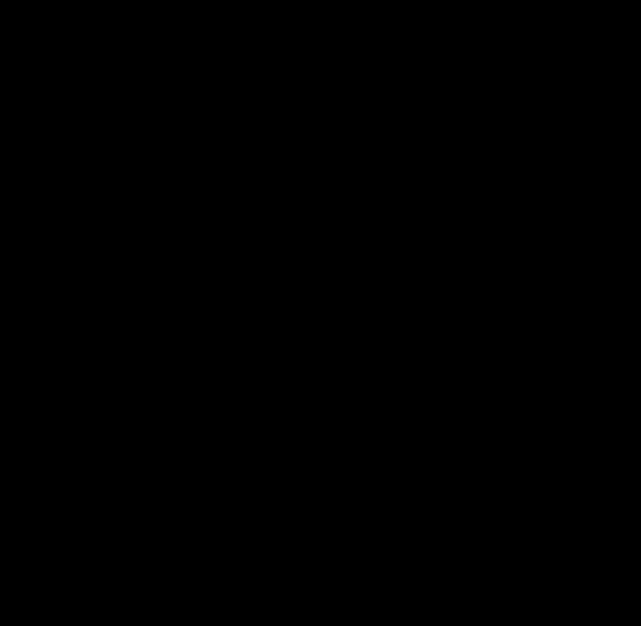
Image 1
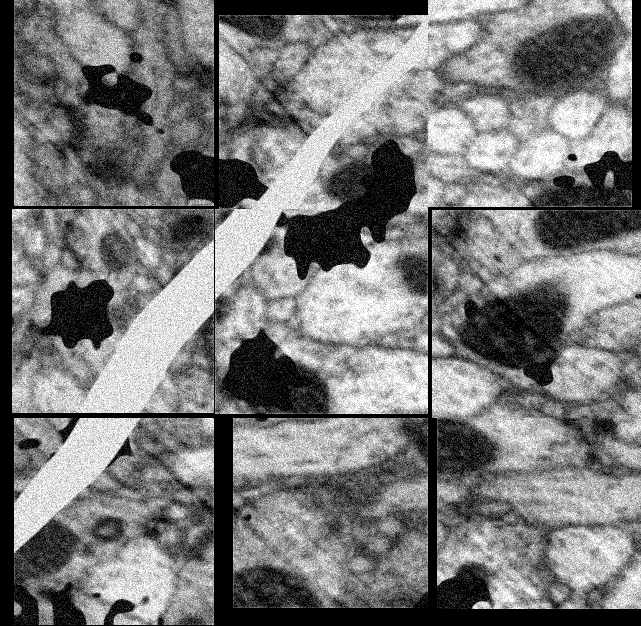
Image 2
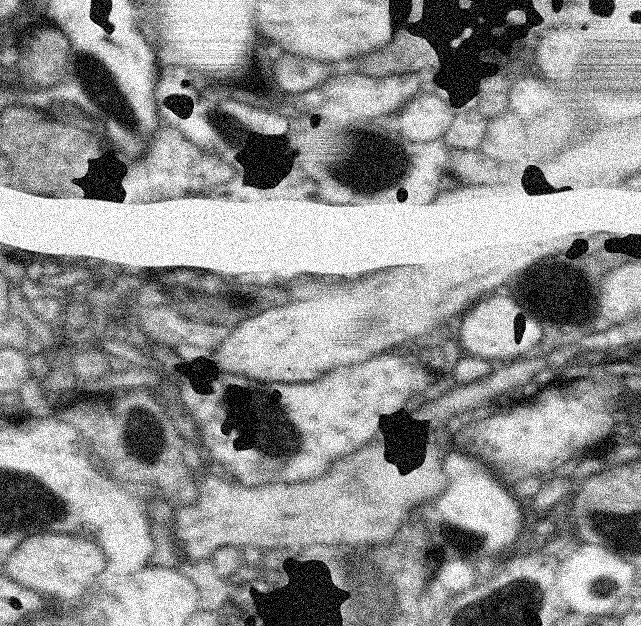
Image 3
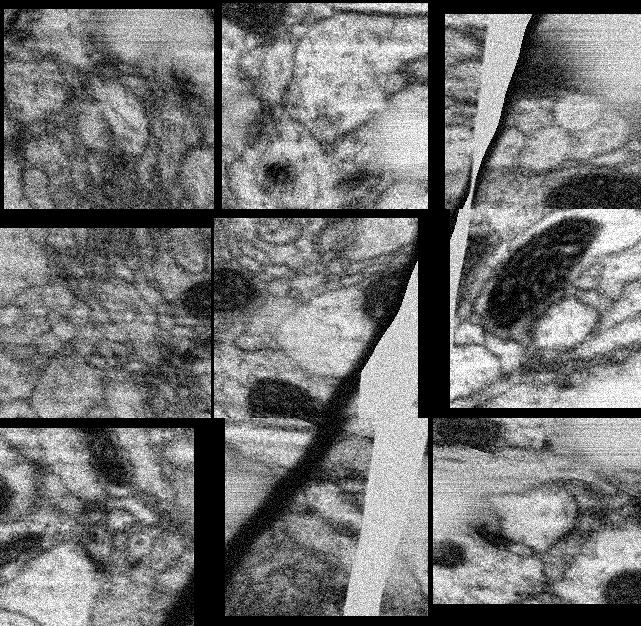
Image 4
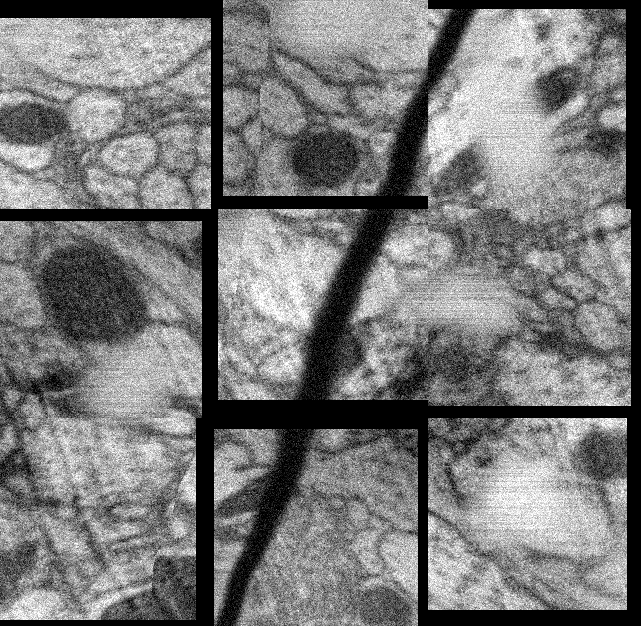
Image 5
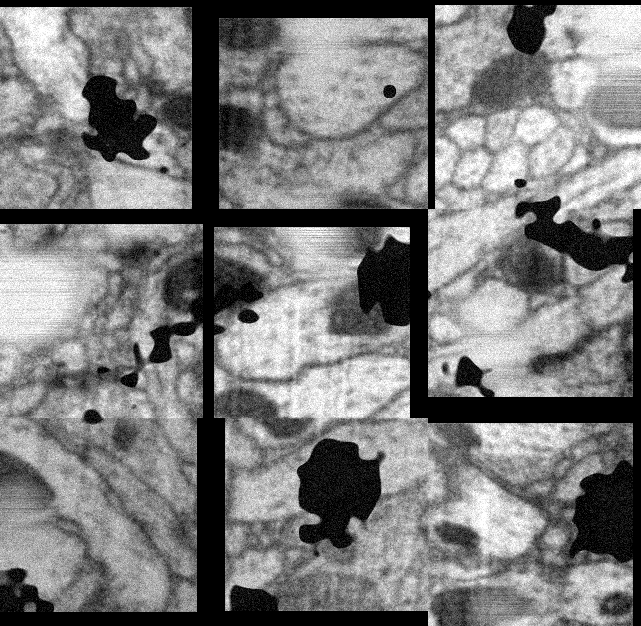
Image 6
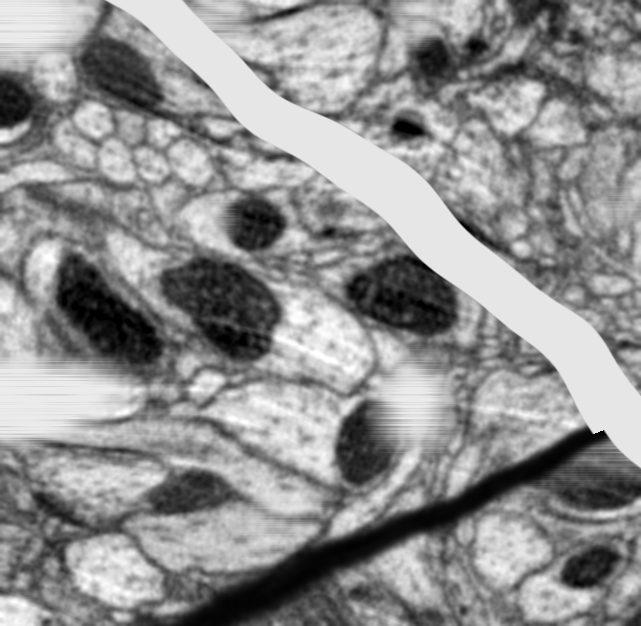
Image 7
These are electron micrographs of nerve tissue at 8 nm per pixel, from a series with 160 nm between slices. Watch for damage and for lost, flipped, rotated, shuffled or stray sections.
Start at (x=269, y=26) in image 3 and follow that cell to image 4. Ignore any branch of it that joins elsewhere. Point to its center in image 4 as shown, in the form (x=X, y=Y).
(x=341, y=70)

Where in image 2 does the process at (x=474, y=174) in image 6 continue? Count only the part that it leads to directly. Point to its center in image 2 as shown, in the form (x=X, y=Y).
(x=489, y=152)

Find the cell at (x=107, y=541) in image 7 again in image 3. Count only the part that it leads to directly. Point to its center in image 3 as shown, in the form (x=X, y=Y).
(x=473, y=517)

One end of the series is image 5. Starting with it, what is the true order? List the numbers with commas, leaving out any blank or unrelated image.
5, 3, 6, 7, 4, 2

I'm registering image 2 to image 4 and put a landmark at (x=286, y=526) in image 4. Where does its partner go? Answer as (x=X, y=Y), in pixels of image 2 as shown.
(x=361, y=555)

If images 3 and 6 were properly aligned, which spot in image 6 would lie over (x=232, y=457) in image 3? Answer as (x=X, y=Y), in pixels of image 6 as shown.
(x=245, y=439)

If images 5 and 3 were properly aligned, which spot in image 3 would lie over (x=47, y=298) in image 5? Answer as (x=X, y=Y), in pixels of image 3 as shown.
(x=597, y=294)

